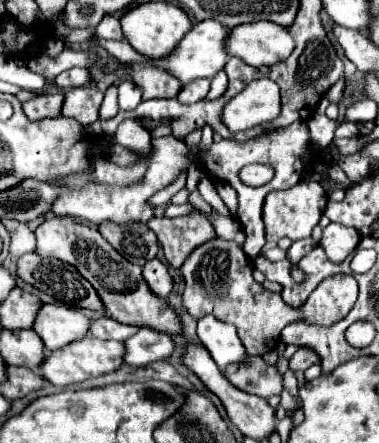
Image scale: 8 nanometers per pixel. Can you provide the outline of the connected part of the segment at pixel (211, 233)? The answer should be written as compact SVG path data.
M198 210L178 218L152 218L146 226L158 236L168 264L176 270L202 242L218 238L212 222Z

